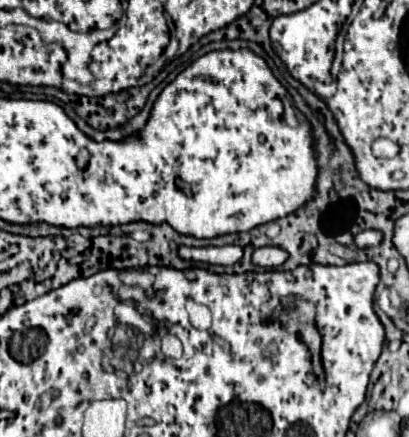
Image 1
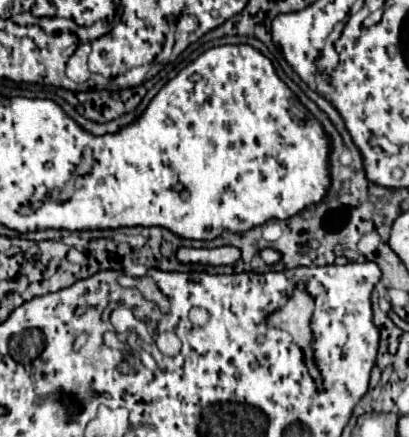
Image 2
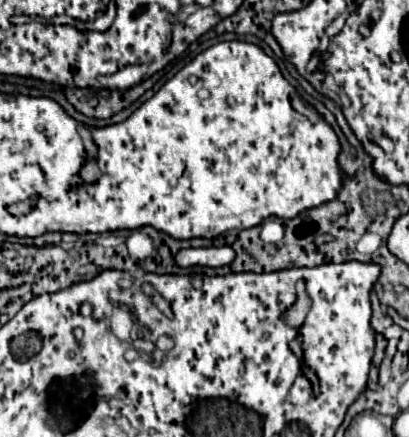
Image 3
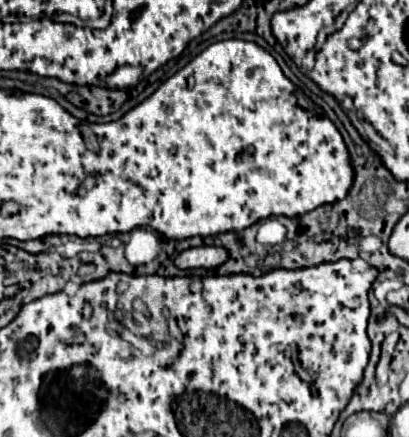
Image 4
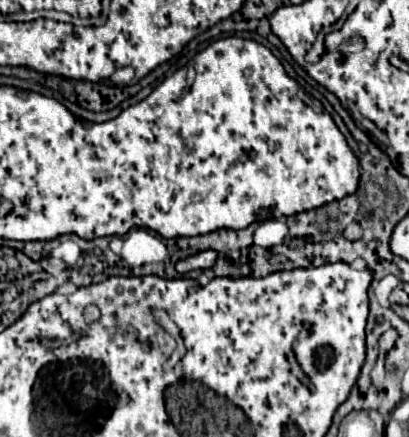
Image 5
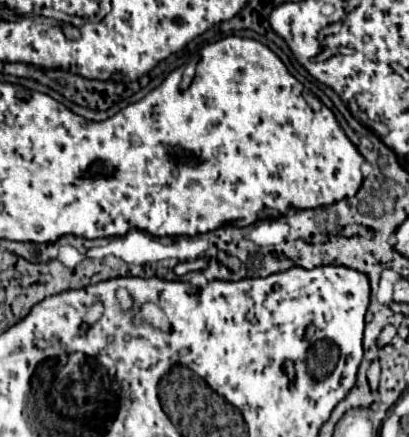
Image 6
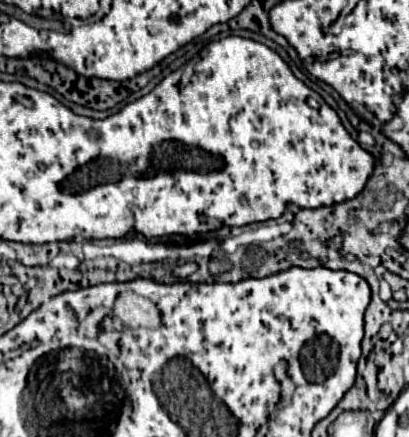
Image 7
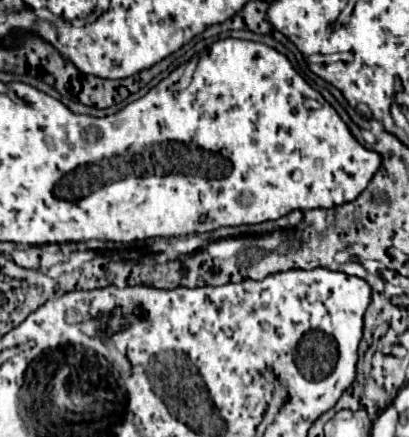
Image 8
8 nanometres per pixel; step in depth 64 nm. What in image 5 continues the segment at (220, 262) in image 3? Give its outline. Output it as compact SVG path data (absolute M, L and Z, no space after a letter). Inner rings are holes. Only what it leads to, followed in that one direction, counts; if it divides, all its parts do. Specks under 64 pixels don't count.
M204 250L204 252L198 252L194 256L188 256L188 258L180 260L176 264L176 270L180 274L186 274L190 270L206 270L206 268L214 266L214 260L216 260L216 252L214 250Z

